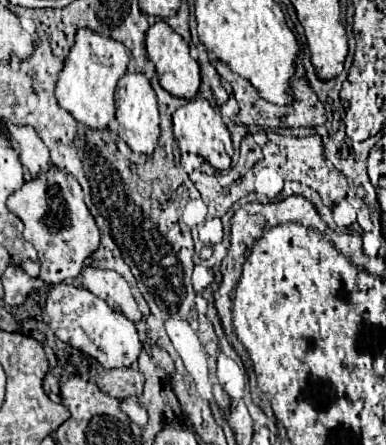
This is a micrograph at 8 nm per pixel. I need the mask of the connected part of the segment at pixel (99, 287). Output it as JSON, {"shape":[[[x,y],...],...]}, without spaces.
{"shape":[[[84,266],[82,284],[94,296],[108,302],[114,310],[126,314],[126,318],[130,318],[134,324],[142,322],[142,314],[138,314],[138,306],[134,302],[130,286],[126,284],[126,280],[120,274],[116,274],[112,270],[100,270],[100,268],[92,268],[92,266]]]}

